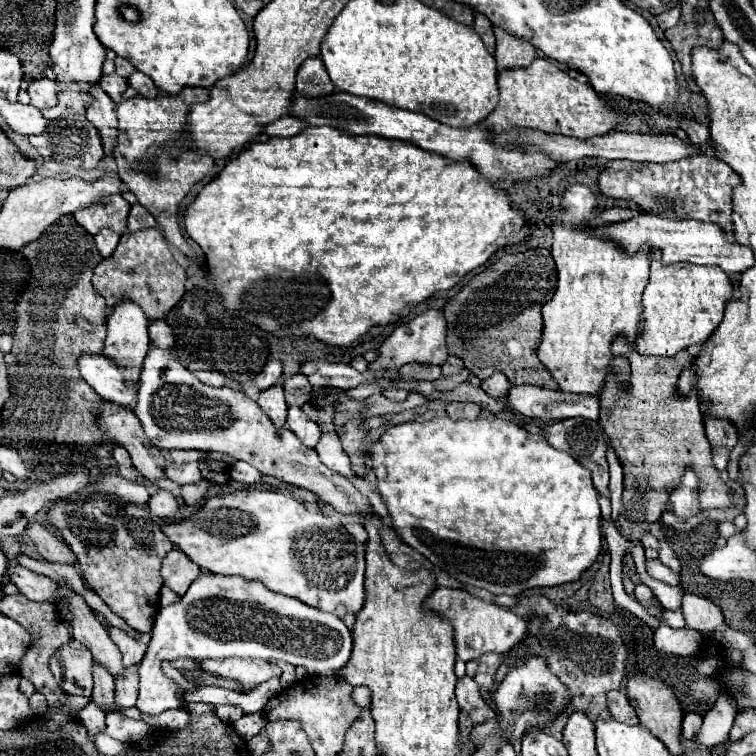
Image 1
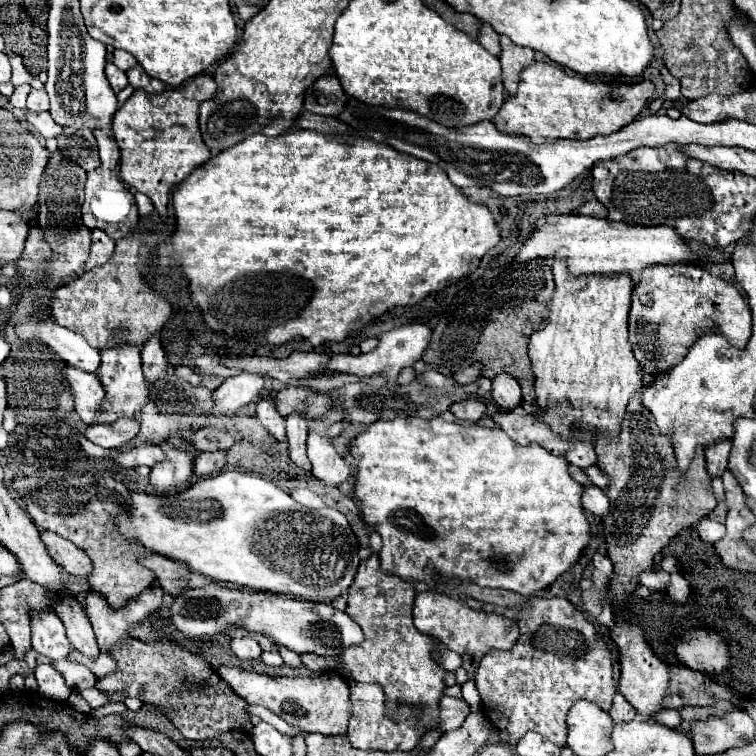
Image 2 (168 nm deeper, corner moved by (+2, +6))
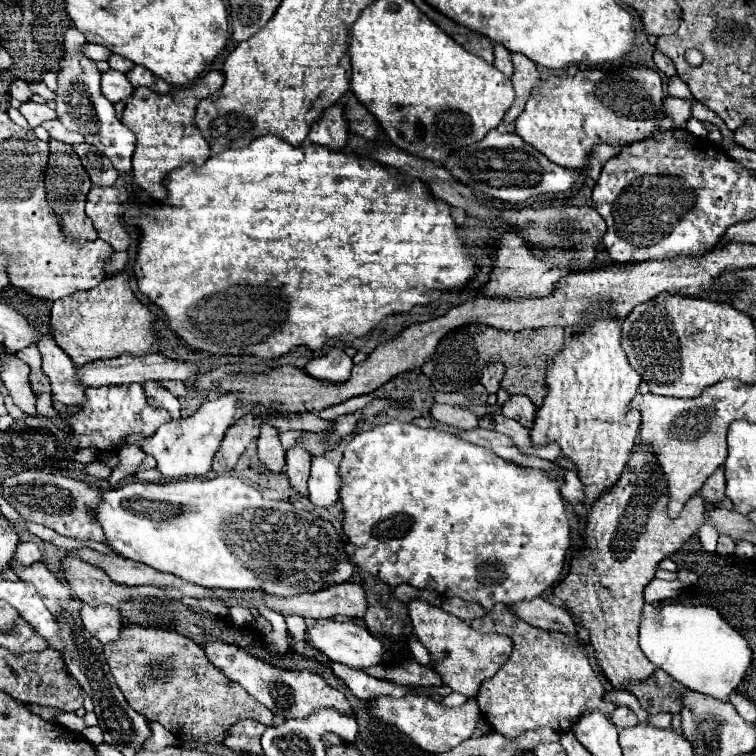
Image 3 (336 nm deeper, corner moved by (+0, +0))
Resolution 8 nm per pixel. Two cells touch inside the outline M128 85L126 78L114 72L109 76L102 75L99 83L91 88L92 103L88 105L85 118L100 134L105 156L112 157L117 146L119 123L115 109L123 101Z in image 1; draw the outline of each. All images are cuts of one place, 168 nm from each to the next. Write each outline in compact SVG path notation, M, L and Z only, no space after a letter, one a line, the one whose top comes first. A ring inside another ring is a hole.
M116 72L108 75L102 75L102 79L99 81L100 88L104 90L105 94L108 94L116 105L123 101L122 97L125 90L128 88L128 81L123 76L119 76Z
M96 83L91 88L91 95L92 103L88 105L85 118L100 134L105 156L112 157L117 146L117 130L119 125L115 112L117 105L100 88L99 83Z

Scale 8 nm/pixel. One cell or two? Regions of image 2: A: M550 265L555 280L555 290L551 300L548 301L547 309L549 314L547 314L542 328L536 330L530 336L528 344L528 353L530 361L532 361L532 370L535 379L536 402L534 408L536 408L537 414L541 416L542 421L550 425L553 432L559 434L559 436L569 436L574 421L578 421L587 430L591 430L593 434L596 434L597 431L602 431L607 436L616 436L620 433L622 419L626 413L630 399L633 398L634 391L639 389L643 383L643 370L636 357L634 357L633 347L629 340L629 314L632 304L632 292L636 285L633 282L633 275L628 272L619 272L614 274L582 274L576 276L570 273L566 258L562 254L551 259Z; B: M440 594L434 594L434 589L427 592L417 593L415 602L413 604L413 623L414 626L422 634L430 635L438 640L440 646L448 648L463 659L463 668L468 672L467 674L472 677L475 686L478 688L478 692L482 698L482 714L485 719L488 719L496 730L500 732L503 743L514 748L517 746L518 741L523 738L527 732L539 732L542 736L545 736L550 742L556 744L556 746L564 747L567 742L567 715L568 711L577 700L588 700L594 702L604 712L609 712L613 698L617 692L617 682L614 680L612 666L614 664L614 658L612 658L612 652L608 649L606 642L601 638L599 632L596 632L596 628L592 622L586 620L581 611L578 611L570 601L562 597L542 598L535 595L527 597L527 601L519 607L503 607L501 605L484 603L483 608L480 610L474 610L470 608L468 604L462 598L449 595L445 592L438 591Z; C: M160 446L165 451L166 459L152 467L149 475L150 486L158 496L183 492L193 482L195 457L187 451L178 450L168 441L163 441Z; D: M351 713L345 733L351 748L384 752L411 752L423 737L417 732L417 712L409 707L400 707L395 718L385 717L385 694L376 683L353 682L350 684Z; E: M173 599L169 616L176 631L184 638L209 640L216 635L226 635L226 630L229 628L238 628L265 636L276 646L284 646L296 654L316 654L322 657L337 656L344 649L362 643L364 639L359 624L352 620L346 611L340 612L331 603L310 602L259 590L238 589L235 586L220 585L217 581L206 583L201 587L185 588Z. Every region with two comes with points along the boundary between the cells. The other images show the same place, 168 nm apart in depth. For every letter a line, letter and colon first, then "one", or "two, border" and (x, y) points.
A: one
B: two, border (482, 609), (515, 619), (518, 636), (509, 649), (490, 650), (478, 662), (472, 676)
C: one
D: one
E: one

